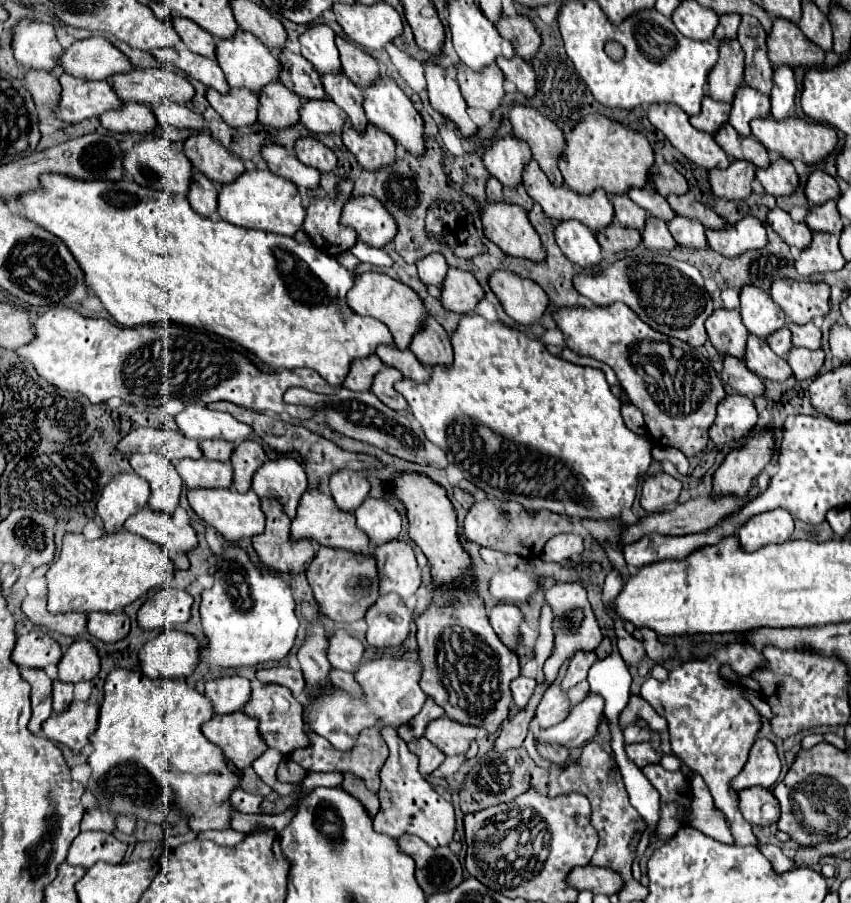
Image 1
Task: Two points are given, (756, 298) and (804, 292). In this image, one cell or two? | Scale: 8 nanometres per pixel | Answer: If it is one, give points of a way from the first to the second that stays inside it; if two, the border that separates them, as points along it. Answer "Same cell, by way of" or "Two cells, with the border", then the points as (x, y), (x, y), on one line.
Two cells, with the border (770, 292), (771, 299), (773, 299), (773, 301), (783, 310), (783, 313), (785, 313), (787, 323)

